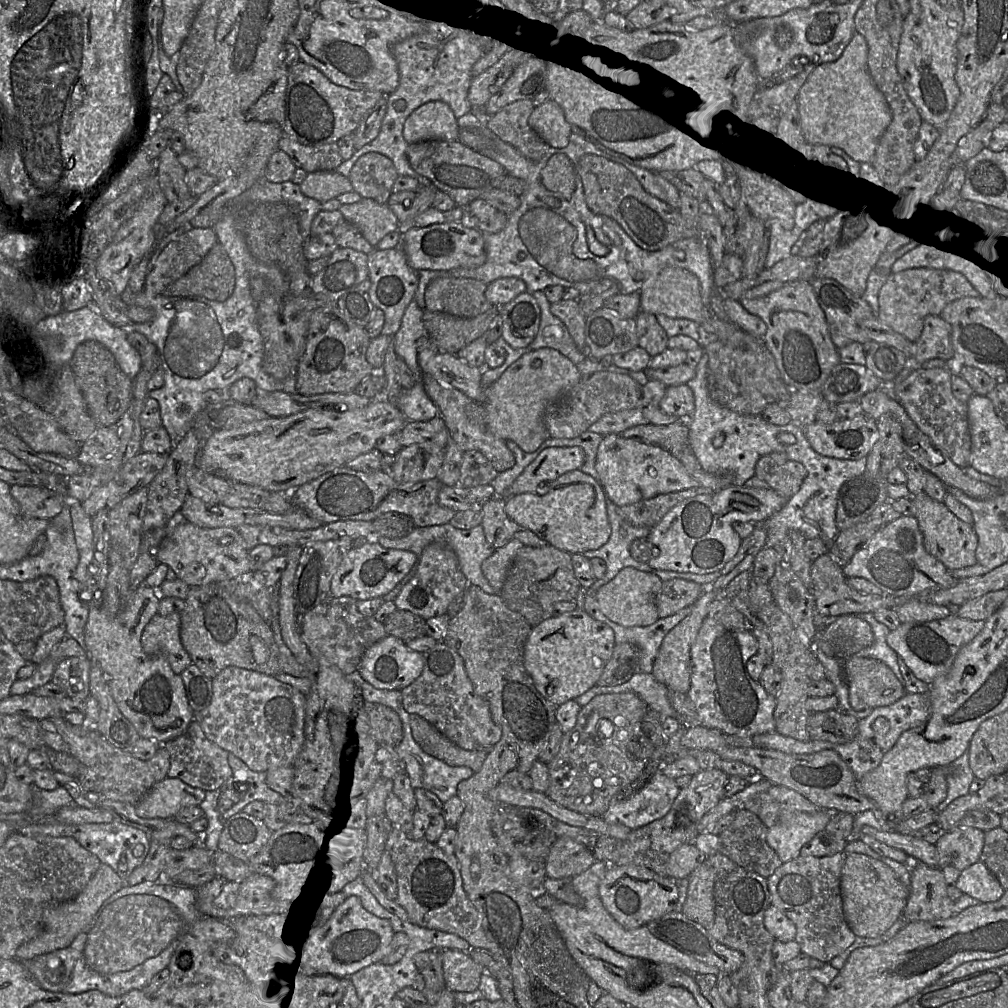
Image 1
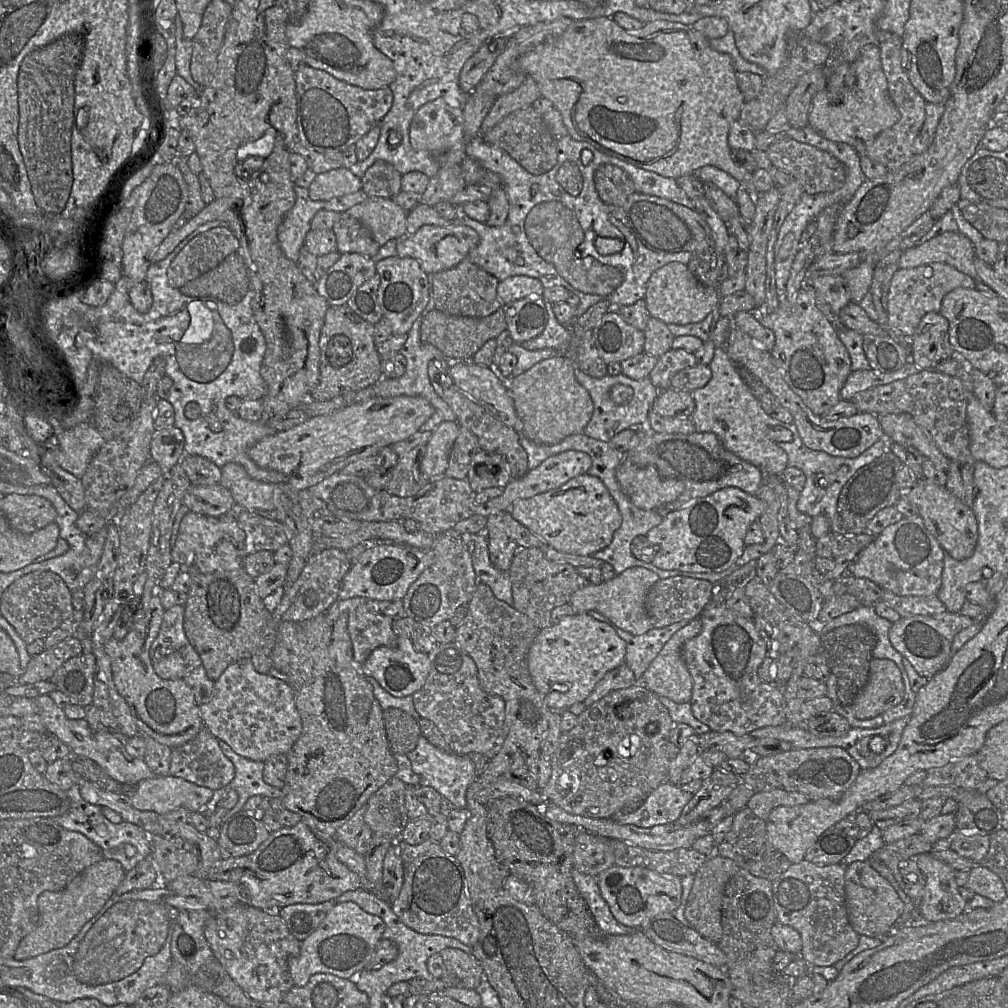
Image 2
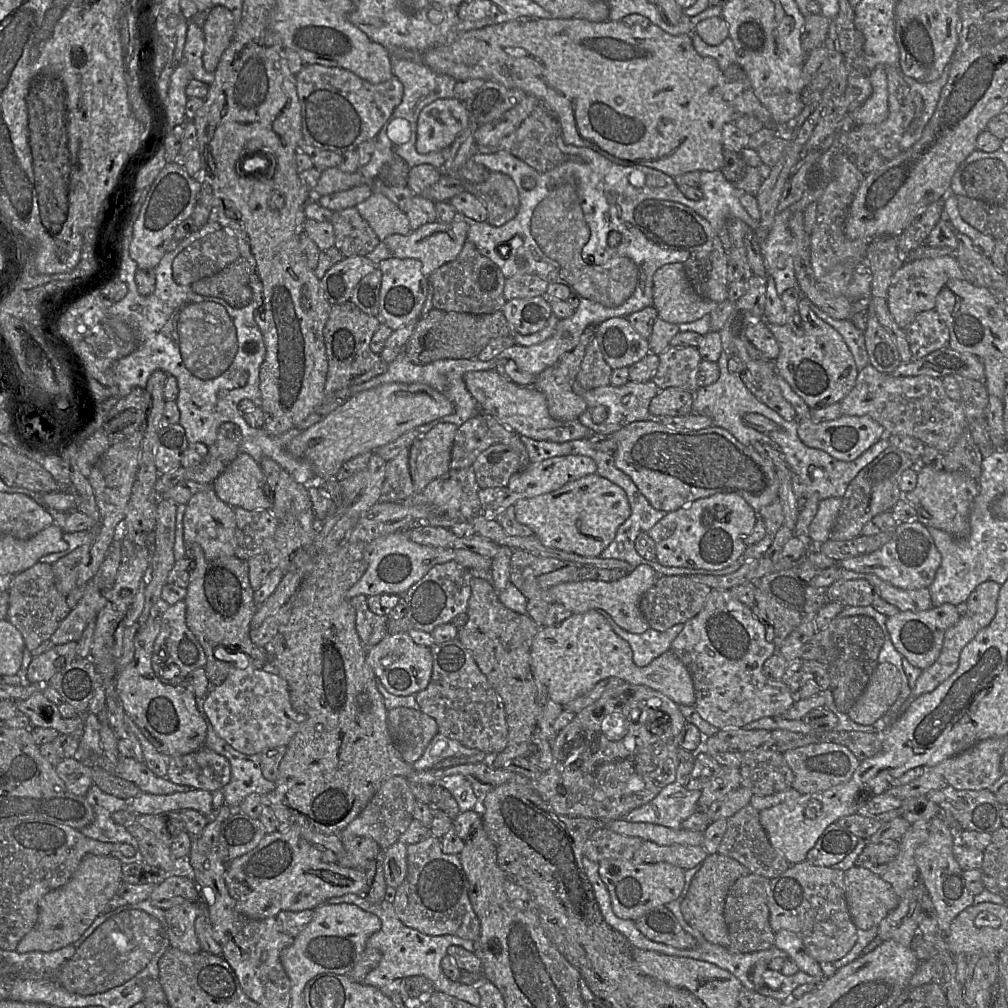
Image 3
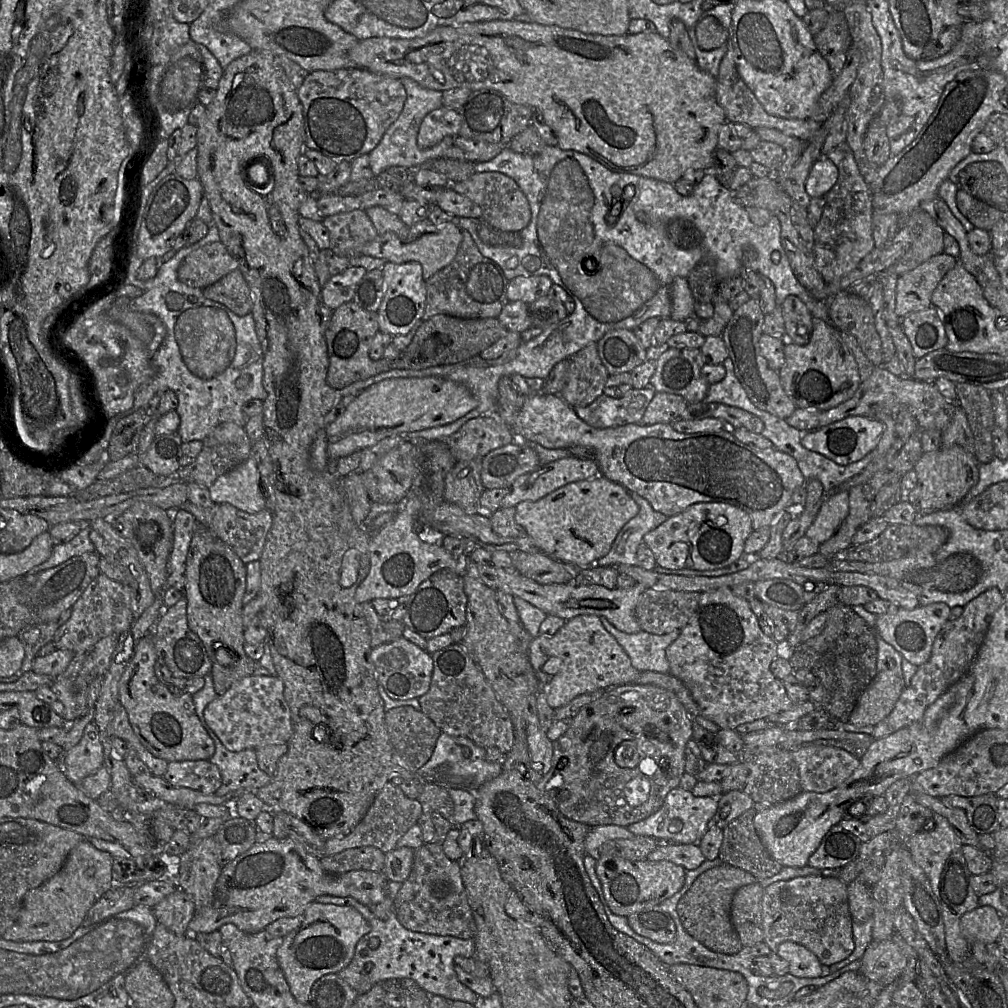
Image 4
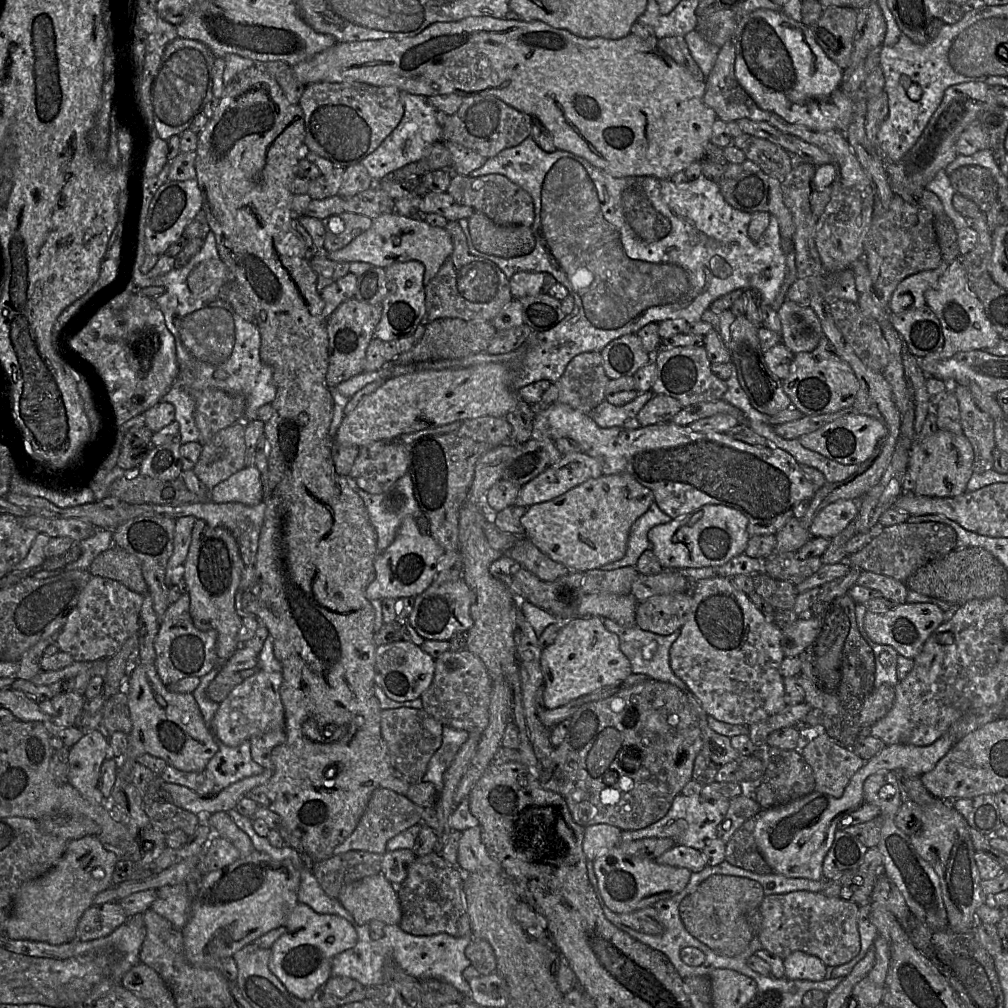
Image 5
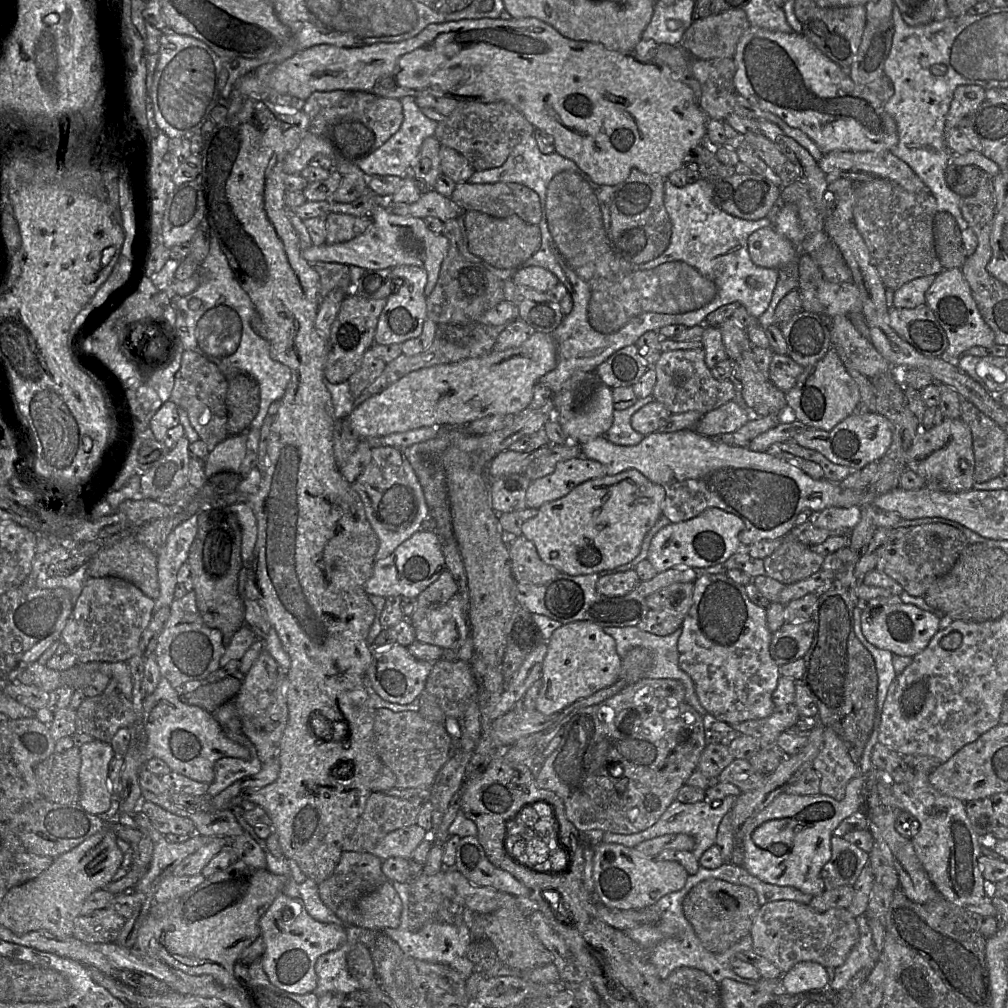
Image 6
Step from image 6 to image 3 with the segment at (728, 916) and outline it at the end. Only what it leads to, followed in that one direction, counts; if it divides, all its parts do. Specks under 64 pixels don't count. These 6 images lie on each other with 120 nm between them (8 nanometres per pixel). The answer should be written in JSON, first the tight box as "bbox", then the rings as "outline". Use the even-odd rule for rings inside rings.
{"bbox":[680,853,750,947],"outline":[[[715,853],[706,857],[700,870],[692,878],[680,908],[685,921],[698,930],[708,942],[722,947],[729,946],[728,930],[723,916],[724,901],[734,882],[749,873],[750,871],[738,861]]]}

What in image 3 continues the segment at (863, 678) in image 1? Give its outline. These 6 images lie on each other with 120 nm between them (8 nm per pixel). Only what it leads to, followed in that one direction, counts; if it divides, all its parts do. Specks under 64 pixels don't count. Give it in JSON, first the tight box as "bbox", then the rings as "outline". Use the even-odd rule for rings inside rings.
{"bbox":[847,662,901,725],"outline":[[[888,662],[879,663],[847,715],[857,724],[871,725],[894,704],[900,691],[901,677],[897,668]]]}

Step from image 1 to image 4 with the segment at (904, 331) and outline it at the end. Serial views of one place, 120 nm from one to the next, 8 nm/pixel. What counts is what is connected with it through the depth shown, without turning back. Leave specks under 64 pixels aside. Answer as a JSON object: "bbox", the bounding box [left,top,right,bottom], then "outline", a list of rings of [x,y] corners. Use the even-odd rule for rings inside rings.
{"bbox":[895,252,957,319],"outline":[[[944,252],[934,255],[897,279],[895,313],[902,319],[908,313],[926,309],[931,296],[945,274],[957,263],[957,258]]]}

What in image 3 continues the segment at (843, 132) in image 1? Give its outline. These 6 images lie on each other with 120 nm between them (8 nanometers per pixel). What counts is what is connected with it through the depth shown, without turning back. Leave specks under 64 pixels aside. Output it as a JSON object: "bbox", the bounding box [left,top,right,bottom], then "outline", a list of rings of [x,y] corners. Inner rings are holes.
{"bbox":[844,66,888,128],"outline":[[[876,66],[869,74],[873,88],[871,96],[854,112],[846,115],[844,128],[853,125],[877,124],[888,116],[888,92],[883,66]]]}

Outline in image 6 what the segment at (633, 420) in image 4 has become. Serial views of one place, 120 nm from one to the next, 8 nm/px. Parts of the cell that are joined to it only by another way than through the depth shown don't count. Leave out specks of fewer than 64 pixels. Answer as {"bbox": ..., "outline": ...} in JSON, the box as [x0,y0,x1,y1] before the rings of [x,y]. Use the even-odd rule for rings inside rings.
{"bbox":[604,394,655,445],"outline":[[[653,394],[645,398],[638,398],[634,405],[627,409],[613,411],[613,423],[604,436],[617,445],[636,445],[642,441],[644,435],[631,426],[632,415],[644,405],[655,400]]]}

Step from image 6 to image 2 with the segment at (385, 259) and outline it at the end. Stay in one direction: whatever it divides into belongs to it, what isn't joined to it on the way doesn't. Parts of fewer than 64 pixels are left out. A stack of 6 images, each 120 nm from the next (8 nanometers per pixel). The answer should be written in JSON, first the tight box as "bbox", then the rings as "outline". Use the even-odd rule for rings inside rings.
{"bbox":[397,222,479,274],"outline":[[[452,222],[447,226],[424,225],[412,235],[406,235],[397,242],[400,258],[412,258],[419,262],[426,274],[435,274],[451,269],[465,259],[479,242],[479,235],[471,227]]]}

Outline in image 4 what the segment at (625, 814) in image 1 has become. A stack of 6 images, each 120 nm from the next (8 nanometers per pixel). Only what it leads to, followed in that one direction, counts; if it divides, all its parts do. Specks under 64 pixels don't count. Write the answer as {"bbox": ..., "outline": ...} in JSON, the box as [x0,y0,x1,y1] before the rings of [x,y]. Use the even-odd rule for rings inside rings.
{"bbox":[626,787,718,844],"outline":[[[676,787],[668,792],[663,805],[658,811],[626,828],[636,837],[653,837],[659,843],[699,844],[699,841],[708,830],[709,821],[717,811],[718,798],[711,796],[697,797],[690,791]]]}

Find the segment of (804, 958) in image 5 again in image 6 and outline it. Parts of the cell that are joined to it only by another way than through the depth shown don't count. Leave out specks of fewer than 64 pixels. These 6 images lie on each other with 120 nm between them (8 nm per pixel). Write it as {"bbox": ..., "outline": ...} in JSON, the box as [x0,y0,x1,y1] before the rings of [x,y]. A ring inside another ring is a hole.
{"bbox":[782,961,829,994],"outline":[[[804,961],[782,974],[782,990],[789,994],[821,992],[829,986],[827,969],[819,963]]]}

